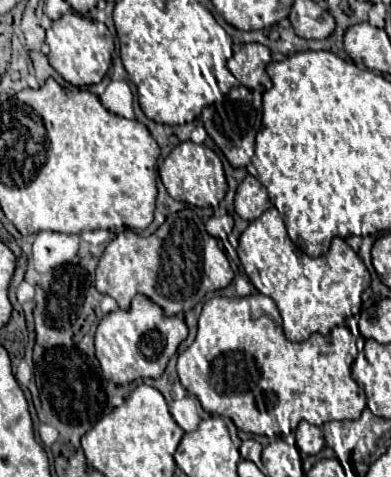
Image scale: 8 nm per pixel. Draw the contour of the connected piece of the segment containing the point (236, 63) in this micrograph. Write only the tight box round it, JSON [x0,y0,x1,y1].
[227,42,271,92]

